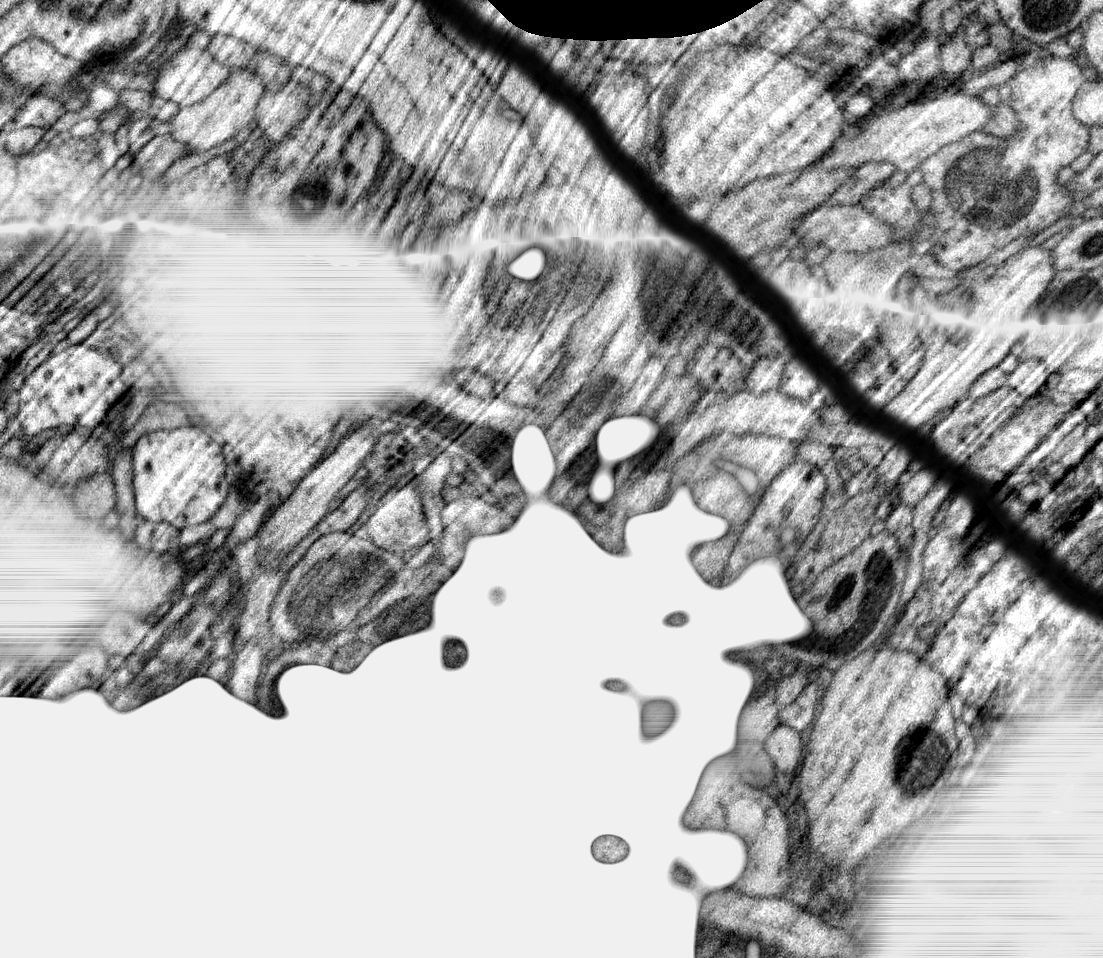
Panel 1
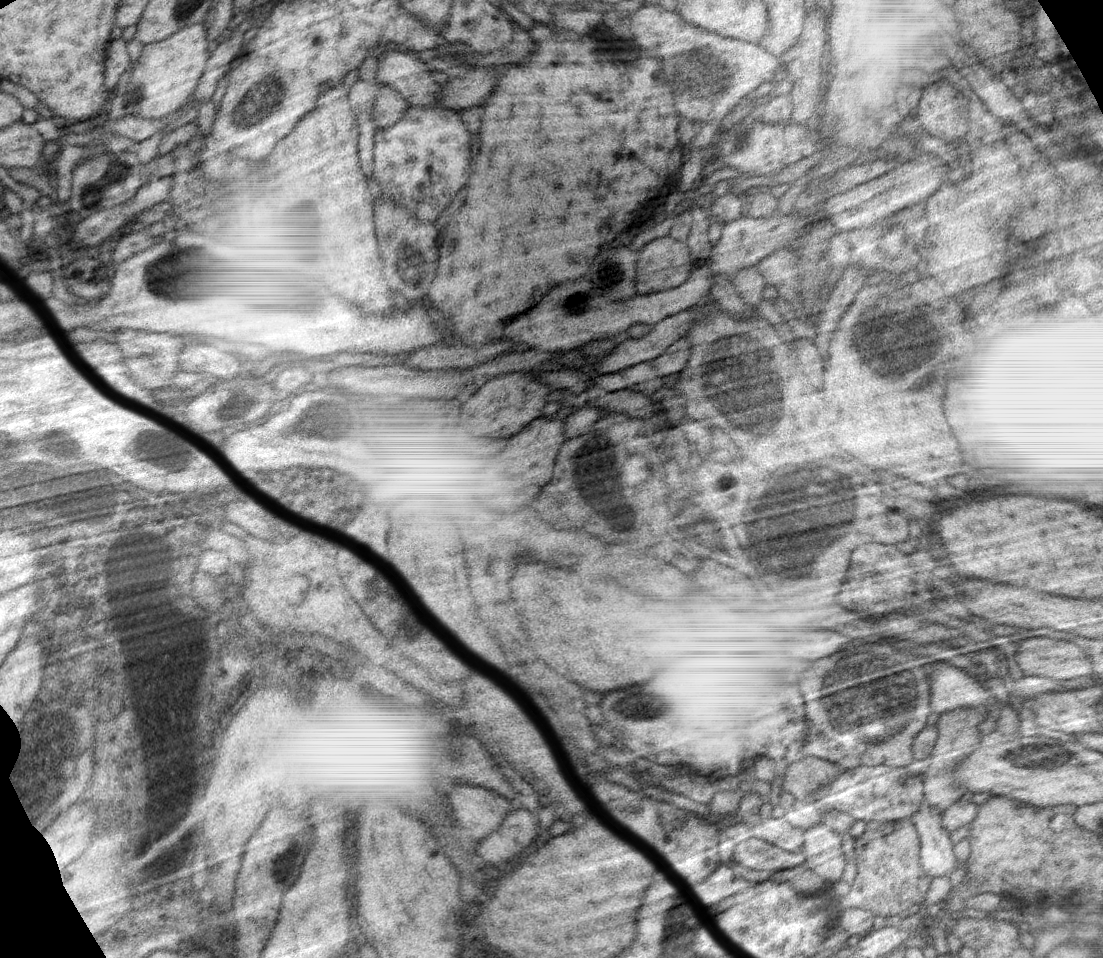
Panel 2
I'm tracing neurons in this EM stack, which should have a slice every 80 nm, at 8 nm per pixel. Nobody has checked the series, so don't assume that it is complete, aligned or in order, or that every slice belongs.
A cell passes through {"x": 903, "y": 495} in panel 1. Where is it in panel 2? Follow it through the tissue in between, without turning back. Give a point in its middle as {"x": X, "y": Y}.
{"x": 779, "y": 833}

